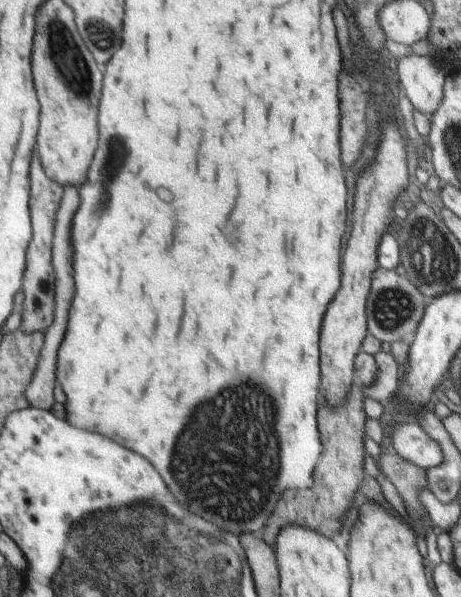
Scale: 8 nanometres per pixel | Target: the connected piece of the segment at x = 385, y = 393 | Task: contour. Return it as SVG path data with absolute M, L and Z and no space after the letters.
M381 349L373 355L377 371L373 383L369 387L364 387L365 397L377 401L383 407L391 401L396 393L397 379L399 379L399 371L397 371L396 361L392 358L390 353L385 353Z

